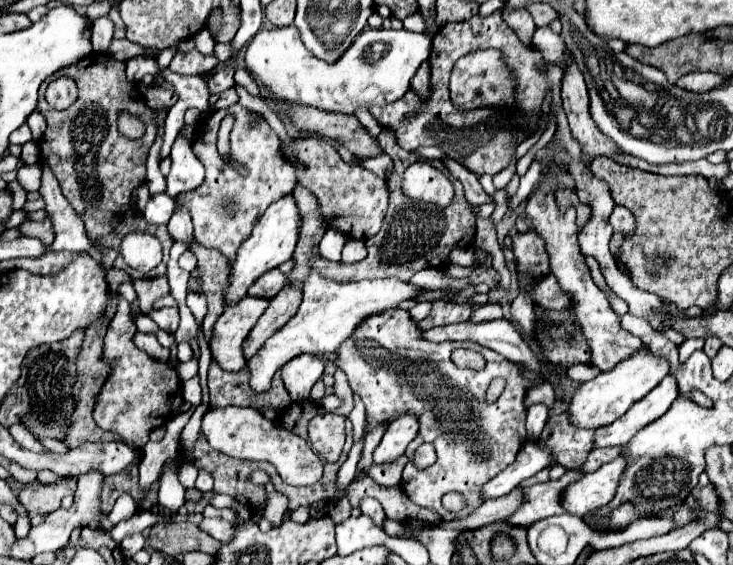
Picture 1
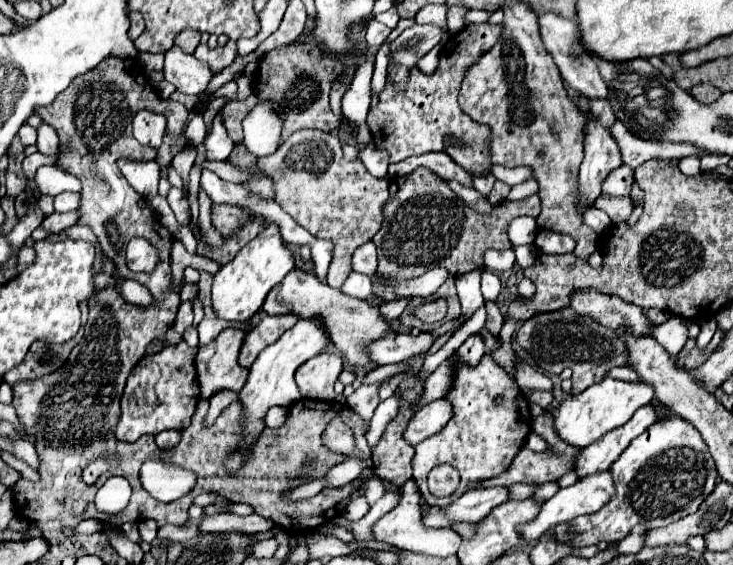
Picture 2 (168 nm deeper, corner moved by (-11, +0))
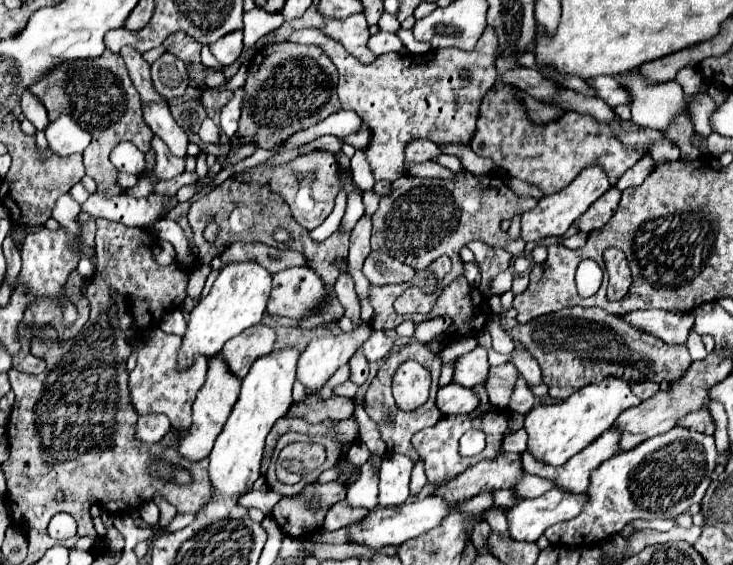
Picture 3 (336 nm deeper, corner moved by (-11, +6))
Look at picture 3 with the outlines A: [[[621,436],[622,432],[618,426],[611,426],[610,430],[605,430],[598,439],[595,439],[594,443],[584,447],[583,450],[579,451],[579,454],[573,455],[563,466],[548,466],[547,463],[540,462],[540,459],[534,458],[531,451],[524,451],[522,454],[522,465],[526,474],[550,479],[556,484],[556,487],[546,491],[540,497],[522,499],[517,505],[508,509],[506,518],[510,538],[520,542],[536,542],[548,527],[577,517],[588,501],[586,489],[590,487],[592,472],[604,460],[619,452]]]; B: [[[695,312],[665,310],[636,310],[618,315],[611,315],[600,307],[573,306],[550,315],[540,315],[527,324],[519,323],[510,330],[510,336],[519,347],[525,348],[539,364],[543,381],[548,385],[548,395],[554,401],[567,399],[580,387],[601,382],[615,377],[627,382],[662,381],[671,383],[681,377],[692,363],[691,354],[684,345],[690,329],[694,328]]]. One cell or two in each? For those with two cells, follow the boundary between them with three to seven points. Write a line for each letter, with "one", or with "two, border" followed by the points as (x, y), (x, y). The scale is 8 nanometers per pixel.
A: two, border (556, 486), (561, 486), (565, 490), (575, 493), (585, 492)
B: two, border (619, 317), (643, 332), (654, 335), (665, 342), (683, 344)

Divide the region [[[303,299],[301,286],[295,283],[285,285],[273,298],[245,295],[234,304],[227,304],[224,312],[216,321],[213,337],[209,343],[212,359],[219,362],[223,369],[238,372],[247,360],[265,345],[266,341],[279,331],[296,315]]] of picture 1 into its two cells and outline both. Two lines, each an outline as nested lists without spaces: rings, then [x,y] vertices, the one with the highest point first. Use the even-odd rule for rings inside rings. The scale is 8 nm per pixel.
[[[295,283],[285,285],[275,297],[271,298],[271,305],[266,308],[244,341],[244,357],[247,360],[256,355],[266,341],[296,315],[302,299],[303,290]]]
[[[245,295],[234,304],[227,304],[216,321],[213,337],[209,343],[212,359],[223,369],[238,372],[247,365],[244,357],[244,341],[258,323],[271,298]]]

